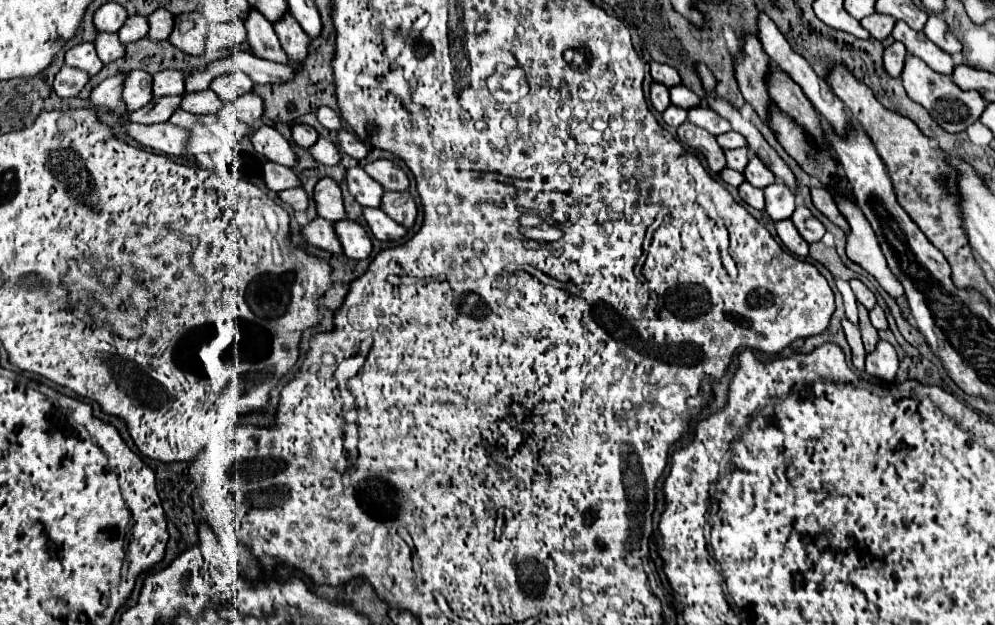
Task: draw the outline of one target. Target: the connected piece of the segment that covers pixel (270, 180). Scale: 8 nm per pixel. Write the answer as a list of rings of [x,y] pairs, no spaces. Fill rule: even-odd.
[[[266,161],[262,165],[262,173],[264,173],[264,183],[270,191],[284,191],[290,187],[298,187],[300,181],[298,177],[292,173],[292,169],[284,167],[284,165],[276,165],[272,161]]]

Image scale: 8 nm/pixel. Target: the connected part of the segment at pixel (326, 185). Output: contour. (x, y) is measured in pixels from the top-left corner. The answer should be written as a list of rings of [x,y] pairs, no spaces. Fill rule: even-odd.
[[[324,177],[324,179],[320,179],[316,183],[316,187],[314,187],[314,203],[316,203],[318,215],[328,219],[328,221],[340,221],[340,219],[346,217],[340,187],[330,177]]]

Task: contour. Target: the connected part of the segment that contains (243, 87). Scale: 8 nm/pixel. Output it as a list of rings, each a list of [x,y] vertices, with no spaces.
[[[234,71],[232,75],[220,75],[210,85],[210,89],[218,95],[218,99],[222,103],[234,101],[236,97],[248,93],[252,87],[254,87],[254,83],[242,71]]]

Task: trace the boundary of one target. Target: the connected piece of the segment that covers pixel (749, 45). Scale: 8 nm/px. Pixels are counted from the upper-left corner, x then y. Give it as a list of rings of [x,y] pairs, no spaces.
[[[754,35],[744,37],[744,55],[740,61],[734,61],[736,79],[744,99],[756,109],[758,117],[766,123],[770,113],[772,97],[768,95],[768,75],[770,75],[770,57],[764,53],[762,43]]]

